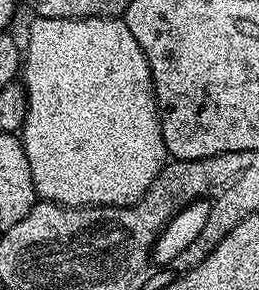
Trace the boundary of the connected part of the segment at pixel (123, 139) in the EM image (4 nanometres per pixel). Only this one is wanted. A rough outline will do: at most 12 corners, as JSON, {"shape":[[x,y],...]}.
{"shape":[[35,19],[39,201],[127,208],[168,163],[125,19]]}

